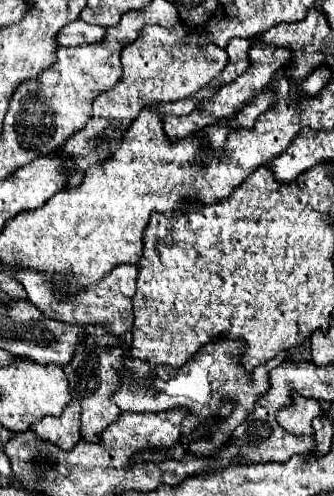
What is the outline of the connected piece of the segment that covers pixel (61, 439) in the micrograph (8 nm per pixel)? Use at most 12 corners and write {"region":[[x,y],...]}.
{"region":[[71,400],[63,414],[31,426],[39,438],[73,450],[81,438],[81,406]]}

